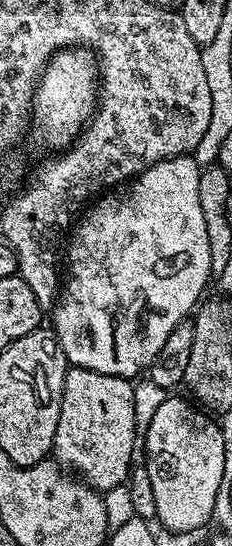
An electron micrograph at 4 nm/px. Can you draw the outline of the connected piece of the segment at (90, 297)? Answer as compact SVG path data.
M174 155L172 159L162 159L130 180L118 192L119 196L115 196L115 193L104 193L82 212L81 218L74 224L73 230L70 232L69 242L65 247L65 278L62 280L61 290L53 308L53 314L55 314L53 330L59 338L59 344L65 353L68 364L93 369L97 373L119 375L123 379L134 380L142 367L143 370L150 368L157 353L161 353L161 345L165 345L165 341L169 341L169 333L173 333L173 329L177 329L177 325L184 322L200 306L201 300L204 298L203 290L207 287L207 278L212 278L213 275L211 254L209 253L209 233L205 233L205 213L201 213L200 170L199 162L191 155Z

